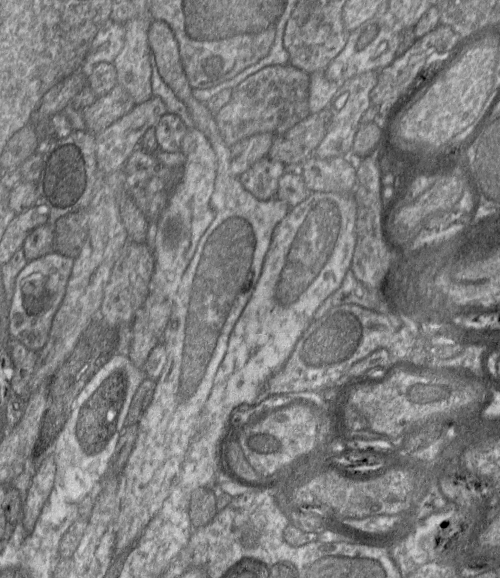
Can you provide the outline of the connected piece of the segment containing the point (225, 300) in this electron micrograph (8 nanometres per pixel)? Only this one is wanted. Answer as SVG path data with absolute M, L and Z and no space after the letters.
M152 20L148 32L148 42L163 81L186 105L194 122L194 128L200 130L207 137L216 154L217 175L210 200L215 217L201 237L196 252L182 277L168 324L162 335L162 343L167 351L167 361L161 376L156 381L152 401L138 423L137 440L121 473L120 514L116 523L115 558L124 557L133 547L170 495L191 441L198 432L201 413L225 356L230 333L260 277L274 229L290 210L290 206L277 197L267 201L258 200L244 188L239 178L232 174L230 147L219 132L214 114L208 110L204 103L194 98L192 87L183 69L177 40L169 25L161 20Z

